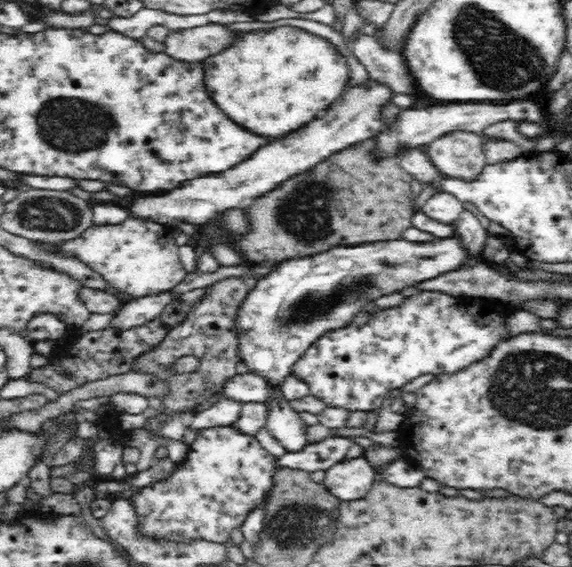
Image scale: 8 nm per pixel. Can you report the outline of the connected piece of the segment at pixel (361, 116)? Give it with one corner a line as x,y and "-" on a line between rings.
371,80
351,86
331,105
333,108
327,110
323,118
305,124
303,128
291,132
287,138
279,142
263,146
259,152
251,154
245,162
241,162
235,168
192,178
171,190
155,193
159,196
135,198
127,206
127,210
133,218
157,222
163,226
173,226
173,229
179,224
205,226
227,210
250,203
252,199
277,188
294,174
306,171
324,158
335,153
347,152
347,149
354,144
379,137
384,132
384,126
378,108
383,103
391,101
392,96
393,91
388,86

